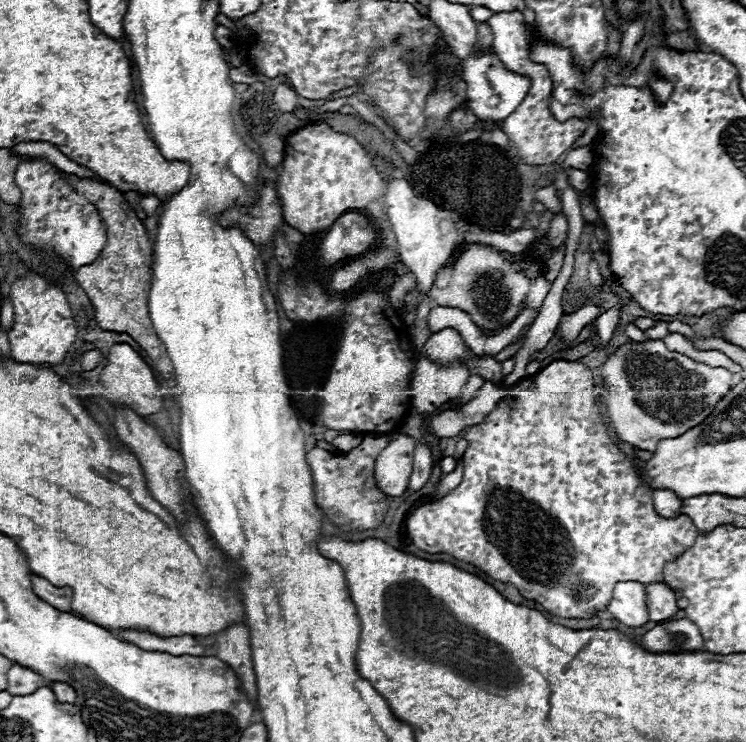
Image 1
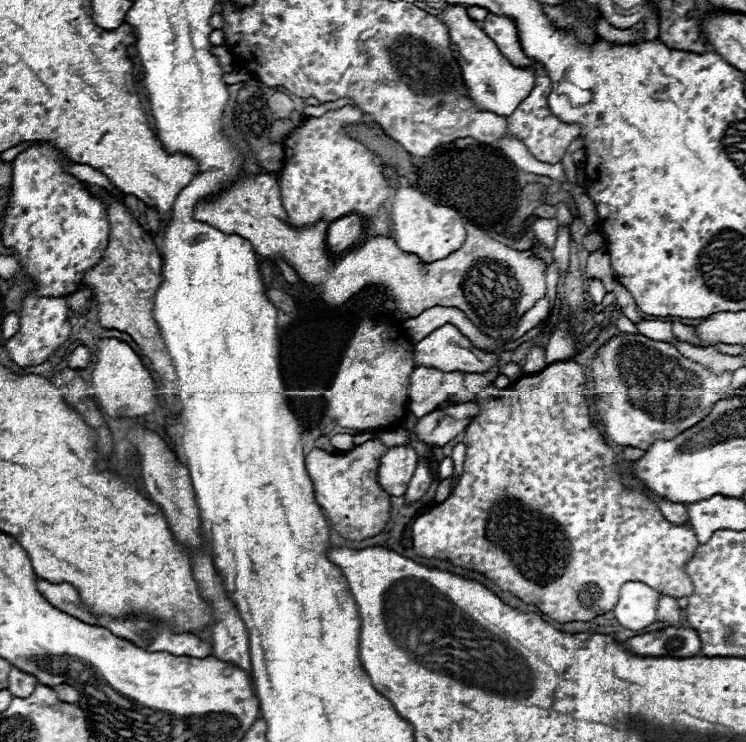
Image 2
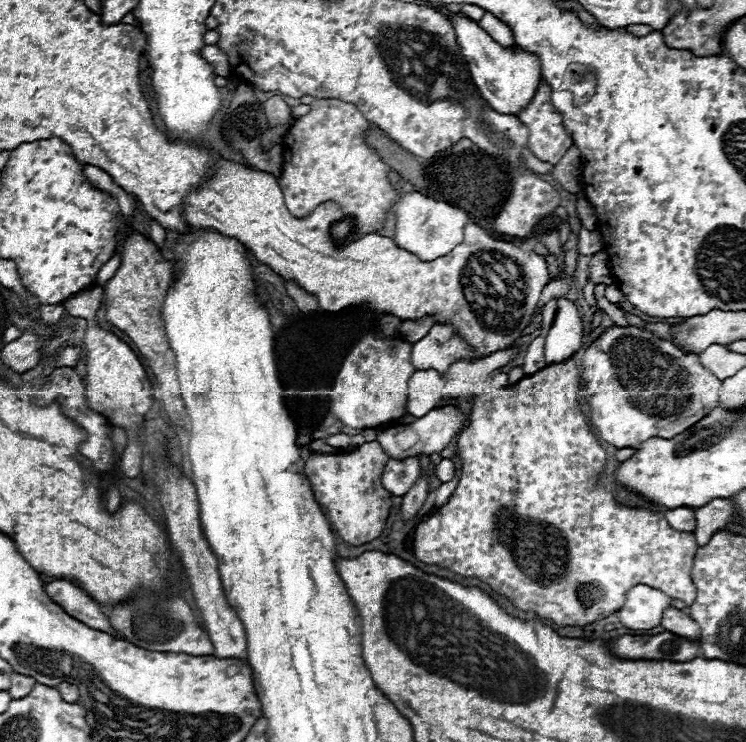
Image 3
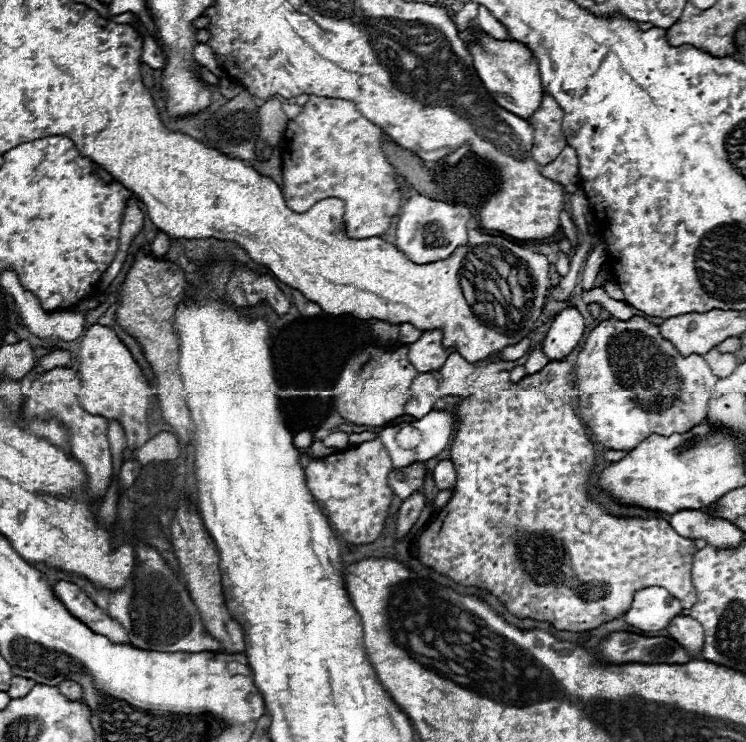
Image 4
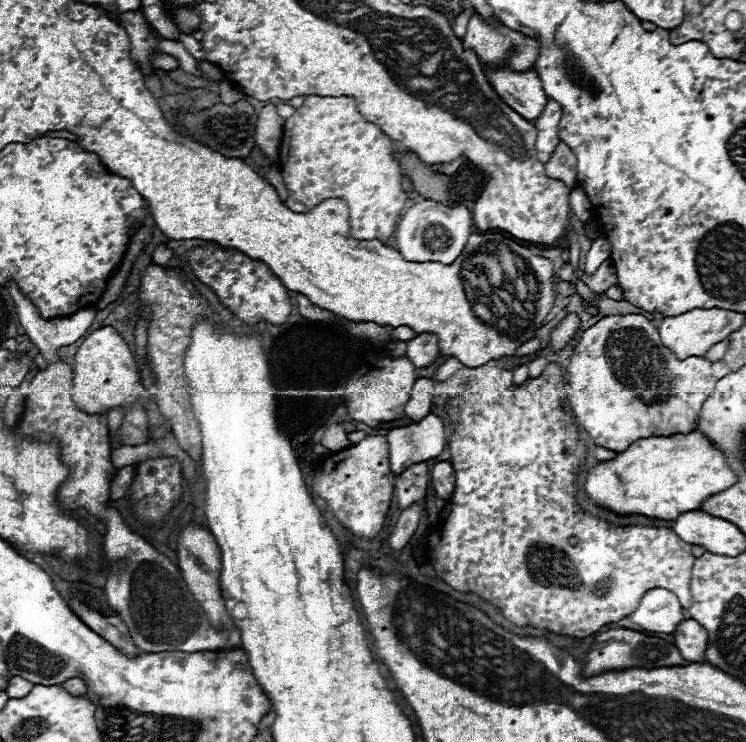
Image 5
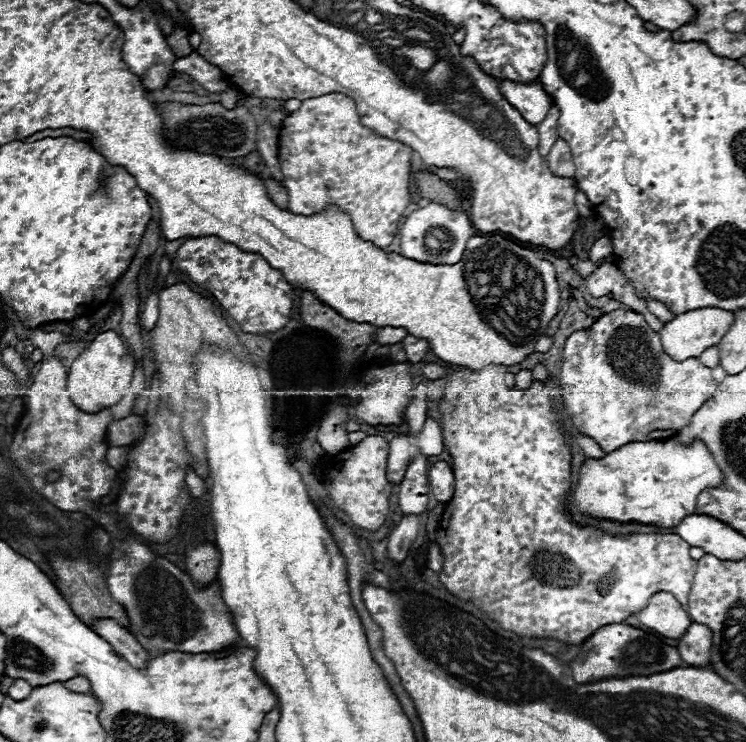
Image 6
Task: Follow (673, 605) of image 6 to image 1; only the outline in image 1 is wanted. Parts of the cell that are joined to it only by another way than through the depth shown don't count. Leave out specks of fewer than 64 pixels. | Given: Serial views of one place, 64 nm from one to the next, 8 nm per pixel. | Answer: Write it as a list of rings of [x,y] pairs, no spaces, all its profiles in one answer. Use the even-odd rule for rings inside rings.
[[[618,582],[612,590],[612,600],[606,606],[616,620],[626,626],[642,626],[648,622],[646,592],[640,582]]]

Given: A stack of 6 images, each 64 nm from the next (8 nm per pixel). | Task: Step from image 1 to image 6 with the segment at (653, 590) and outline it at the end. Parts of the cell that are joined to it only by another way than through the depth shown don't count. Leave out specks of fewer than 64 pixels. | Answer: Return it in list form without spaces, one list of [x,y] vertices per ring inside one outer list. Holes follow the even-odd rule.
[[[692,622],[686,634],[678,640],[678,652],[688,666],[708,666],[712,648],[712,632],[708,626]]]

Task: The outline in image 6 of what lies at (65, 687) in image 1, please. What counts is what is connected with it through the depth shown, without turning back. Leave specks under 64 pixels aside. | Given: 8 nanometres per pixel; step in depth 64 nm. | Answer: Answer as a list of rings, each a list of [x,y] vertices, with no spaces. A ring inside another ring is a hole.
[[[76,676],[76,678],[70,678],[64,682],[64,686],[72,692],[78,692],[78,694],[90,694],[90,682],[84,678],[84,676]]]

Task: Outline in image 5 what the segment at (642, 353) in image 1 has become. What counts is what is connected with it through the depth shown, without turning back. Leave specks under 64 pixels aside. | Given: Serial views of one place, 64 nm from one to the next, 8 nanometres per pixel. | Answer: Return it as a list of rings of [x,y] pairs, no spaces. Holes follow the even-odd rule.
[[[642,314],[606,316],[592,328],[584,330],[578,338],[566,374],[568,404],[578,426],[586,430],[598,446],[614,452],[624,452],[640,438],[692,432],[696,428],[702,404],[716,388],[716,378],[712,374],[710,362],[700,356],[678,360],[674,352],[670,352],[670,348],[662,344],[658,328]]]

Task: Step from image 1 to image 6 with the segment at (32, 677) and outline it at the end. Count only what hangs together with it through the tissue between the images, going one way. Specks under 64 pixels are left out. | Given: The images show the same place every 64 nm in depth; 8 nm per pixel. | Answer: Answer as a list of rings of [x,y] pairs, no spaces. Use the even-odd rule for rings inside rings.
[[[14,678],[14,680],[12,680],[12,686],[8,688],[6,694],[8,694],[12,700],[24,700],[30,692],[32,692],[32,686],[30,686],[26,680]]]

